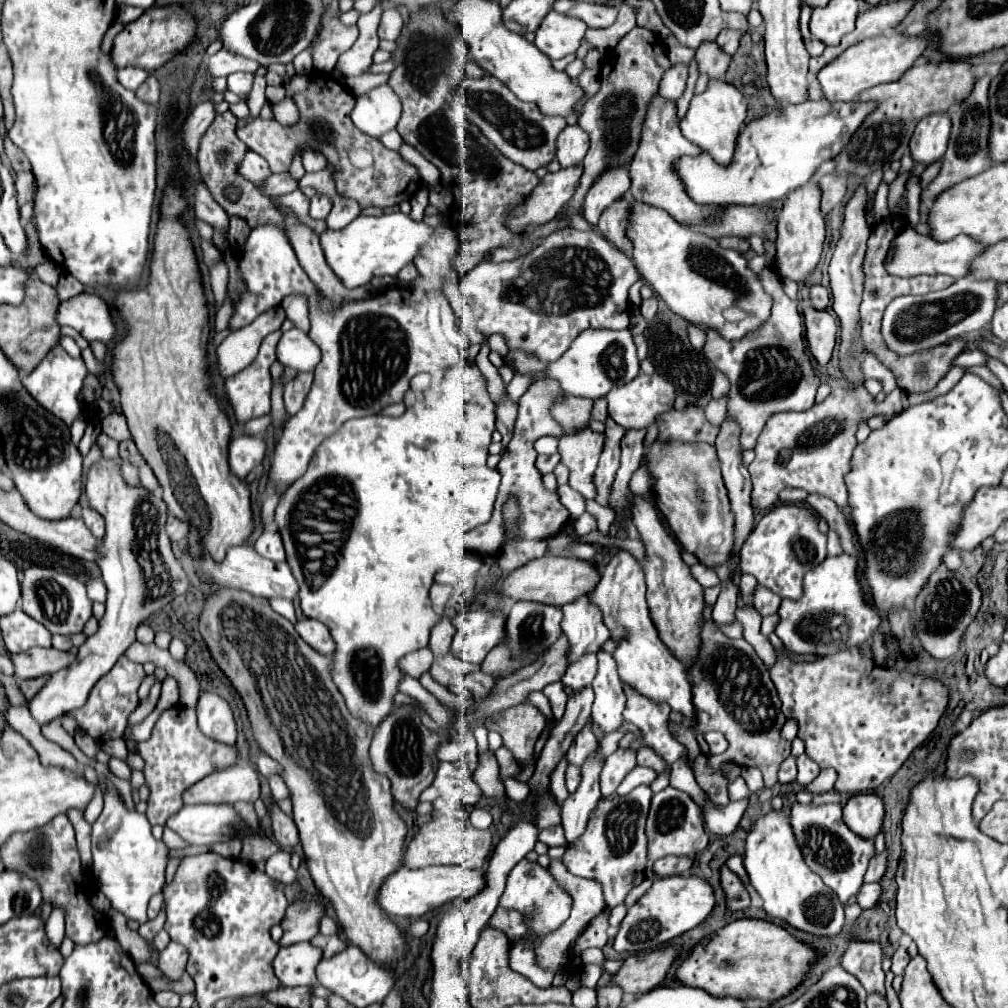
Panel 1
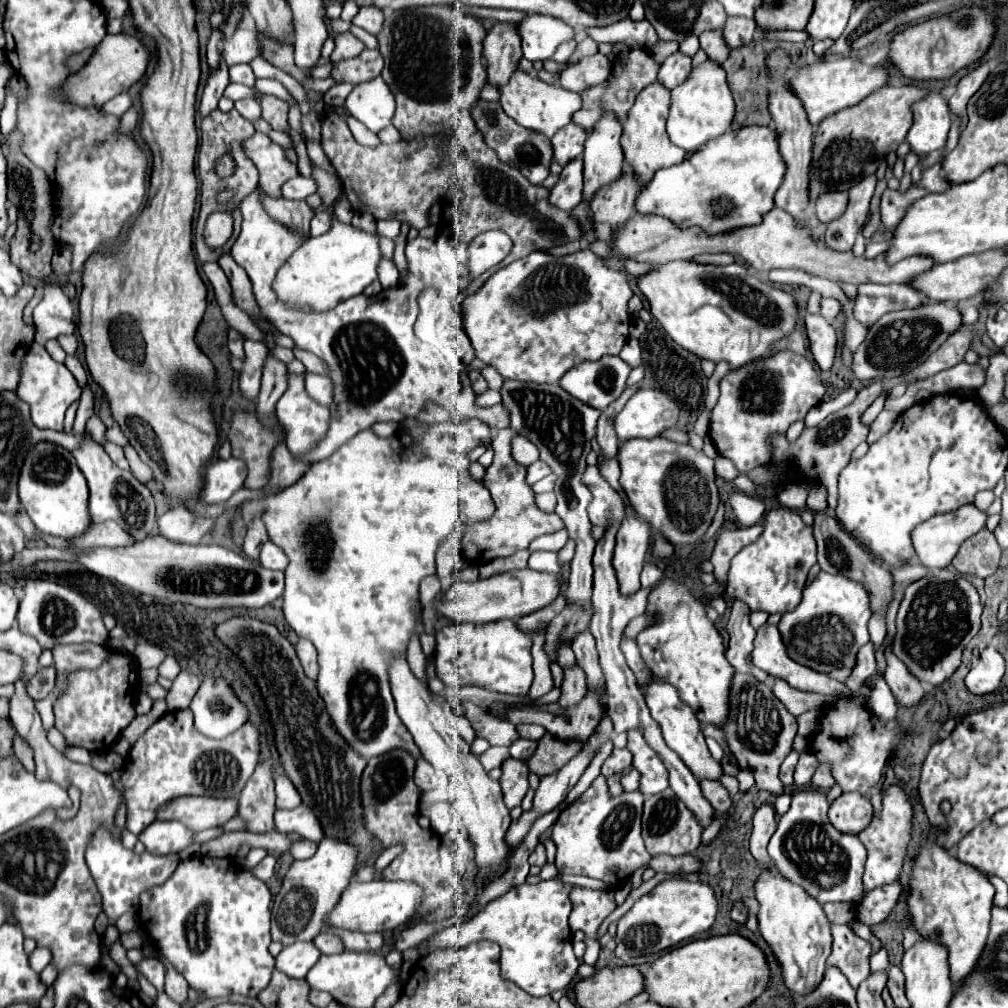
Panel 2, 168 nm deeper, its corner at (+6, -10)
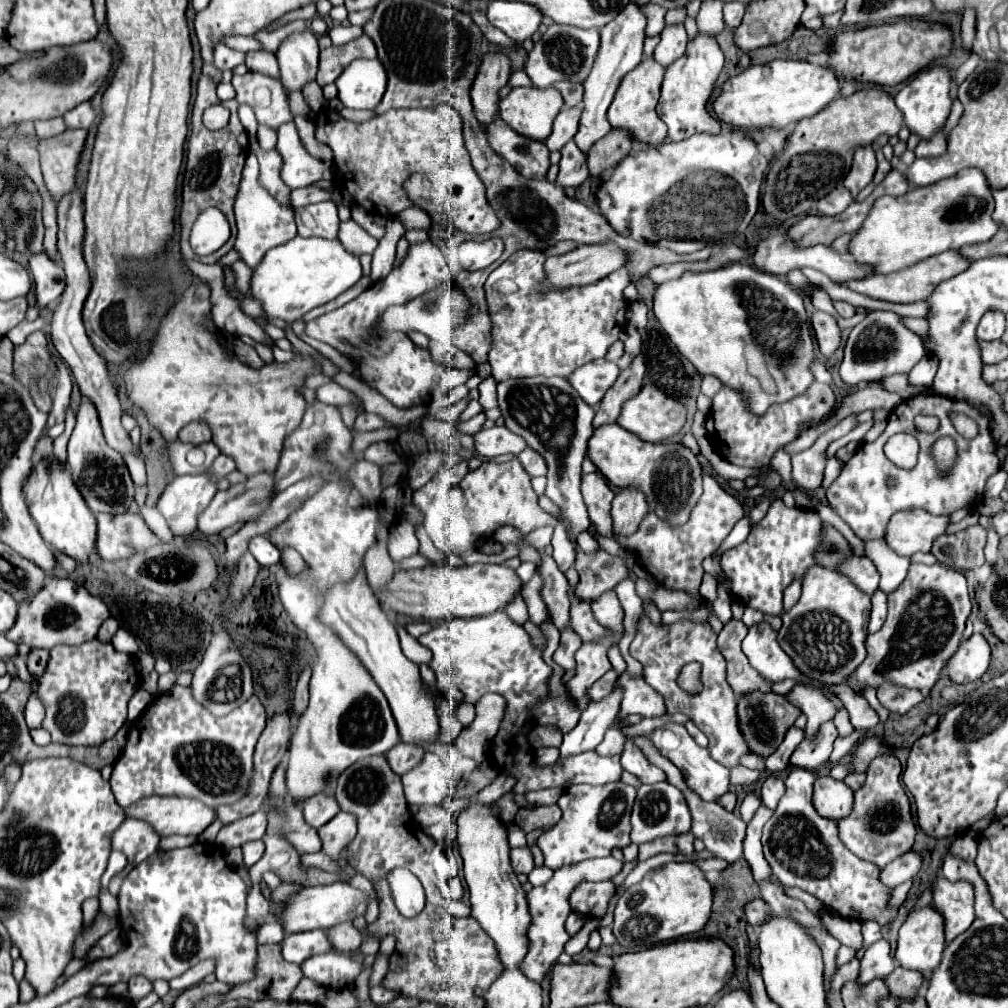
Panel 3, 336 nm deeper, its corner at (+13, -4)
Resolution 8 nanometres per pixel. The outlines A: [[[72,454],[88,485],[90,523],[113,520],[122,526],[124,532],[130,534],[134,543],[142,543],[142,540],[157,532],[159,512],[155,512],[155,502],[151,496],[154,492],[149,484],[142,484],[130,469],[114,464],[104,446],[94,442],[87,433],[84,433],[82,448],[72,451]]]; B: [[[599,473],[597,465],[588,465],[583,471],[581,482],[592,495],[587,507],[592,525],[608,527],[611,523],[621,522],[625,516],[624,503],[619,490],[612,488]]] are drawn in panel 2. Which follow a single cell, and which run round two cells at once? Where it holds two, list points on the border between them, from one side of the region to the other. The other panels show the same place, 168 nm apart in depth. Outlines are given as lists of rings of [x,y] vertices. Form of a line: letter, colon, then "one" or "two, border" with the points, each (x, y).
A: one
B: one

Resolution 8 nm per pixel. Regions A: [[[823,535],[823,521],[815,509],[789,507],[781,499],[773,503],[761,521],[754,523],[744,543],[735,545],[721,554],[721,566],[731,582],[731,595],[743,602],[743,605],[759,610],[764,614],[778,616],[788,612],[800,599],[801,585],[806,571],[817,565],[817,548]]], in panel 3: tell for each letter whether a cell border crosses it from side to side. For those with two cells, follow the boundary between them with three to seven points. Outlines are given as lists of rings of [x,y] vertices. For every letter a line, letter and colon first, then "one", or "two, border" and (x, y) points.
A: two, border (800, 579), (794, 579), (783, 590), (783, 612)

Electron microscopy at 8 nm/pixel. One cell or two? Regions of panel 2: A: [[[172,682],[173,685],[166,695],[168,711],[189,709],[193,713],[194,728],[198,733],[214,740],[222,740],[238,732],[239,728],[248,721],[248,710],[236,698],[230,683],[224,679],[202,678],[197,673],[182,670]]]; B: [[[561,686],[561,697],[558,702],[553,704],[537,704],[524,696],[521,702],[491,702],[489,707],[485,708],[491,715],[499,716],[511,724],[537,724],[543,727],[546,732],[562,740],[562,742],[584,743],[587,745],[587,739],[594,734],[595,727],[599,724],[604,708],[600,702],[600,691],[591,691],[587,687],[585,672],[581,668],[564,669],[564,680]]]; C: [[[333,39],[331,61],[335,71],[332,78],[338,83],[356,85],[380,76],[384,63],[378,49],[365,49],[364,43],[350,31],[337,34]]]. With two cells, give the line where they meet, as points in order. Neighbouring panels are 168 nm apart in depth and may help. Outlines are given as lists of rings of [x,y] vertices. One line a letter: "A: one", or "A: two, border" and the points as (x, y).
A: two, border (203, 678), (189, 701), (188, 708)
B: two, border (588, 689), (584, 698), (576, 706), (564, 708), (558, 702)
C: two, border (364, 48), (352, 58), (334, 63)

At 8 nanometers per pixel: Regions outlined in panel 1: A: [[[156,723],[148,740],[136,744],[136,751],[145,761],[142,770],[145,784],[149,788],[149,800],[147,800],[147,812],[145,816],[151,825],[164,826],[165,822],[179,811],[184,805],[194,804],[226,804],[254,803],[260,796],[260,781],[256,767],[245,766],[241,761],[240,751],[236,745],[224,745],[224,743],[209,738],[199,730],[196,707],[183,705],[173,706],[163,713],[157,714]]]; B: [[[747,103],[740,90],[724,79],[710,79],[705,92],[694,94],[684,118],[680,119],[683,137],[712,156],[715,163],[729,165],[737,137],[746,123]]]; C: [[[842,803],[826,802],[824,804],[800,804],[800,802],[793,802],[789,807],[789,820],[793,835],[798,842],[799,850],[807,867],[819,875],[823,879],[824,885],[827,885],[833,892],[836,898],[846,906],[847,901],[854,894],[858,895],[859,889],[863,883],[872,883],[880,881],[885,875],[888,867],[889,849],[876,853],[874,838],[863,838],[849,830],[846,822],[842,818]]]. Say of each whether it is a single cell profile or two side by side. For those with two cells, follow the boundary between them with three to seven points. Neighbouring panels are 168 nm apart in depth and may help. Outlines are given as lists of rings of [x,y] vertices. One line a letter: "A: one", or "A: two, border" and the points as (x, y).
A: two, border (241, 761), (224, 769), (215, 770), (193, 783), (181, 795), (181, 801), (184, 804)
B: one
C: two, border (876, 853), (868, 861), (862, 878), (864, 882)

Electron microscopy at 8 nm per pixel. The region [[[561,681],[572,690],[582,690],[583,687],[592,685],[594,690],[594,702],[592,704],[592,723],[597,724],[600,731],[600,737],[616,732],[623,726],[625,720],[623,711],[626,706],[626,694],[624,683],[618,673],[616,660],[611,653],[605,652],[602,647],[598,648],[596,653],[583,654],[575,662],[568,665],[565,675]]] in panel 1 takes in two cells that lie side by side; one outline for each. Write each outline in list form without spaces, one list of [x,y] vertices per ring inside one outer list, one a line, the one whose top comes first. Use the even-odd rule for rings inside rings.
[[[600,647],[596,658],[598,669],[592,683],[594,702],[591,717],[592,723],[599,727],[599,736],[602,737],[616,732],[625,723],[623,711],[627,697],[614,656]]]
[[[596,653],[583,654],[575,662],[568,665],[565,675],[561,681],[572,690],[582,690],[583,687],[592,685],[598,669]]]

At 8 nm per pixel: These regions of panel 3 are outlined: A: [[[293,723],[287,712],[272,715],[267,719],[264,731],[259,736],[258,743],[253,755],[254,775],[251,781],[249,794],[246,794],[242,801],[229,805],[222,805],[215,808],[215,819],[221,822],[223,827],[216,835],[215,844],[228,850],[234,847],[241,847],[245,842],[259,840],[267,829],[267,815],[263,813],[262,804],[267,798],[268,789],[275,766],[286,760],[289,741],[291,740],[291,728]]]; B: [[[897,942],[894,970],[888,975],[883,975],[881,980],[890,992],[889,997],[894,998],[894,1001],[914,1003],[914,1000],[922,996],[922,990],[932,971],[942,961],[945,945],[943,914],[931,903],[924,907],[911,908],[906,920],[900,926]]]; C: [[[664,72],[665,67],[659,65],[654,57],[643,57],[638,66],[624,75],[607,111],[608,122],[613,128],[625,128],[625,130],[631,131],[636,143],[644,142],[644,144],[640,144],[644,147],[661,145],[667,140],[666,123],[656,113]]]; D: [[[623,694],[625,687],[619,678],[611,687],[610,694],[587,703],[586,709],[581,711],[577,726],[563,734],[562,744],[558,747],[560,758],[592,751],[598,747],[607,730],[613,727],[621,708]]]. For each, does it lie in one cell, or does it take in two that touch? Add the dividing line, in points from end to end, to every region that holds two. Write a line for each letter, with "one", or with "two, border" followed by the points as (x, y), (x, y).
A: two, border (260, 809), (241, 817), (223, 825)
B: two, border (896, 962), (908, 969), (917, 969), (925, 981)
C: one
D: one

